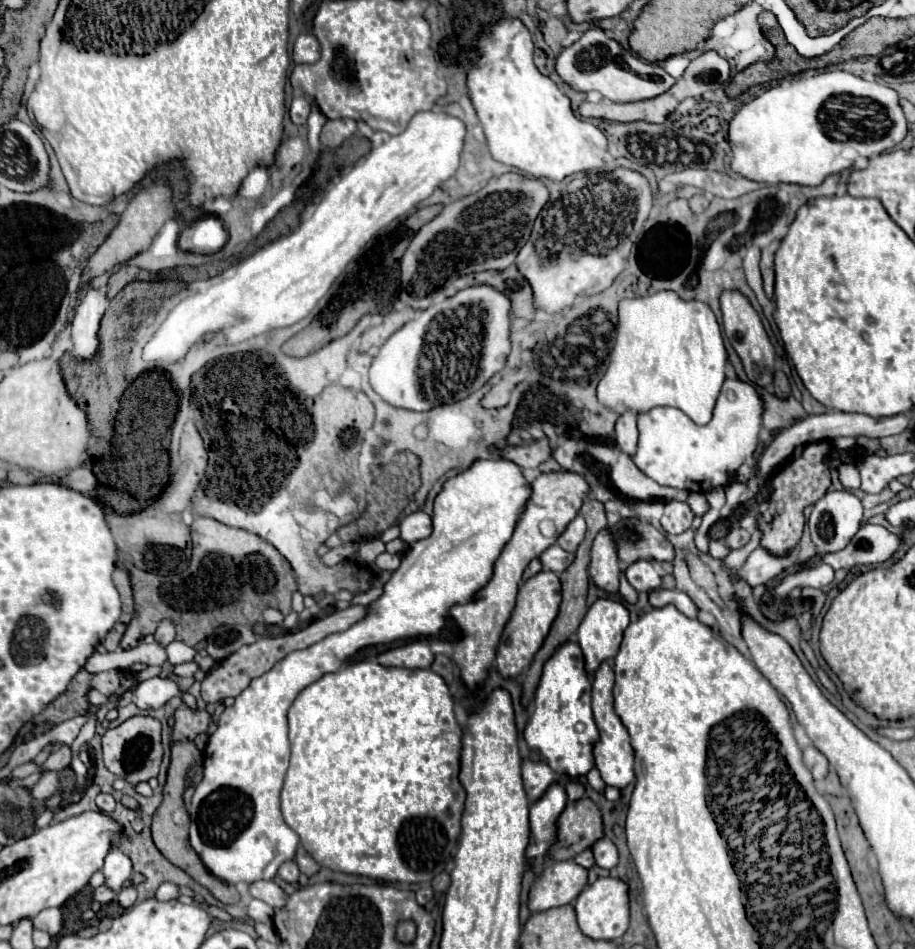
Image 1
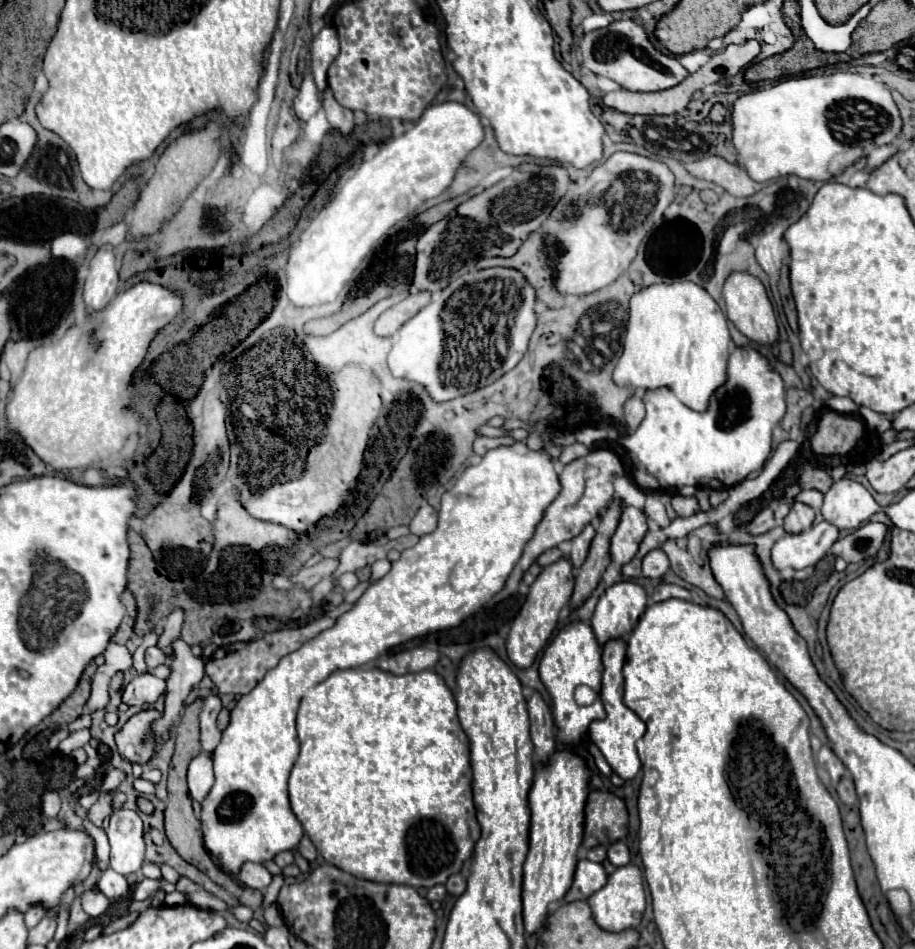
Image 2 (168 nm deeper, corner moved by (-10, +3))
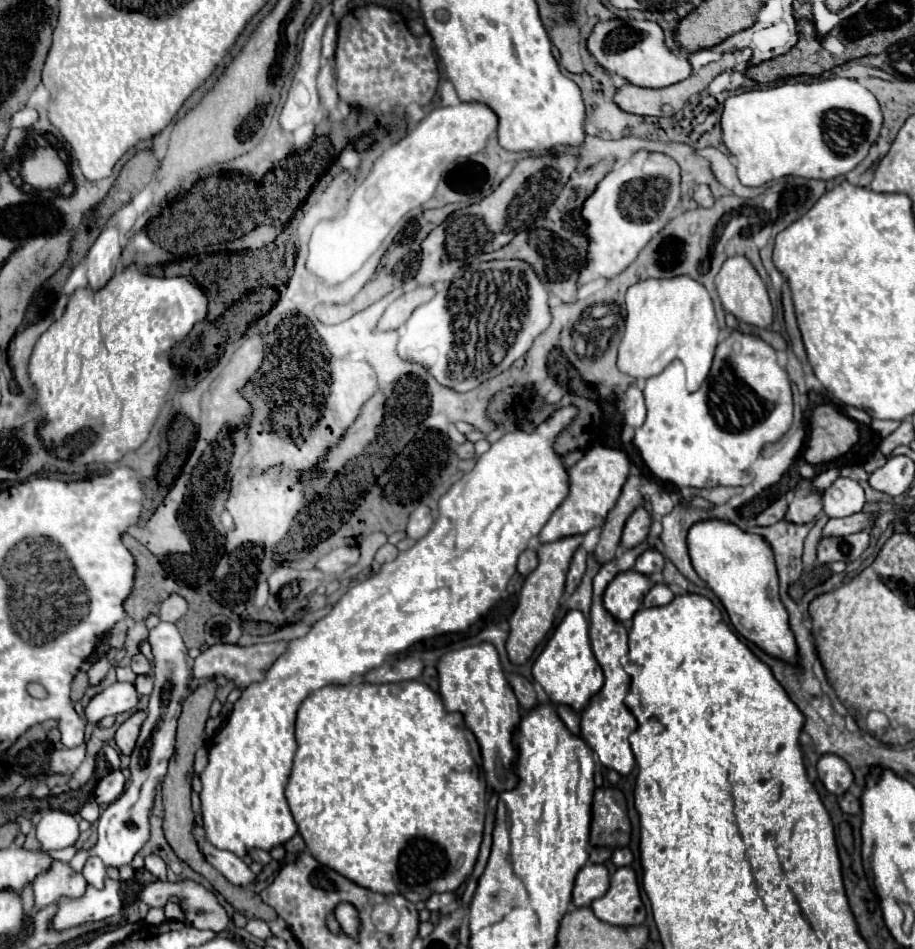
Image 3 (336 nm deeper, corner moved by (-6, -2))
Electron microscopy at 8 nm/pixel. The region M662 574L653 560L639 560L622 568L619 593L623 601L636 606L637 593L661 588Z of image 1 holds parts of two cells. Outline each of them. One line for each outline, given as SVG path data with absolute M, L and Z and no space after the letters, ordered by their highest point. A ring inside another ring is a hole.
M639 560L624 567L629 585L637 592L661 588L662 574L653 560Z
M622 568L619 578L619 593L622 595L623 601L628 604L632 604L636 606L637 604L637 591L635 591L632 585L629 585L629 581L627 580L625 570Z

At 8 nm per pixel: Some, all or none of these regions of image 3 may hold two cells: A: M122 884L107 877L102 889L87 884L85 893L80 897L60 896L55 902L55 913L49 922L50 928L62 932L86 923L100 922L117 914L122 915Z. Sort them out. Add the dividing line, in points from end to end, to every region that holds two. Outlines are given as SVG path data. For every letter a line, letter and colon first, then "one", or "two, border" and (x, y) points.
A: one

